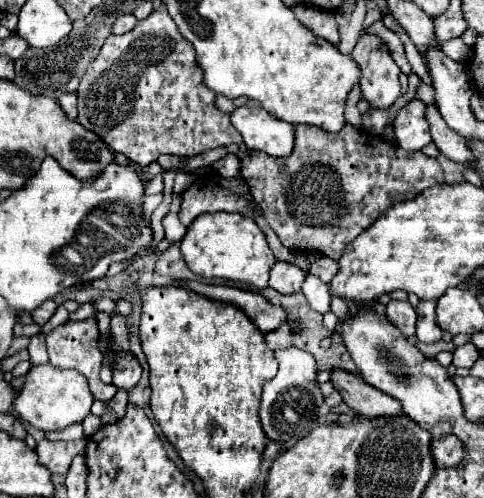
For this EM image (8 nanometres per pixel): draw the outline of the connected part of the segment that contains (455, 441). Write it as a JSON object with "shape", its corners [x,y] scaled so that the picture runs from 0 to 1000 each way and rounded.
{"shape":[[[917,871],[893,884],[893,920],[901,940],[934,940],[946,936],[963,916],[963,900],[950,880],[938,871]]]}

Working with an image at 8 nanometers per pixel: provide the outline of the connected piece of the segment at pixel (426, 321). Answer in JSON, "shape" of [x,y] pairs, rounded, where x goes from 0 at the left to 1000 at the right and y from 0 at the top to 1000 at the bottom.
{"shape":[[[876,602],[864,614],[864,647],[860,647],[860,679],[868,687],[893,691],[913,683],[913,663],[901,651],[901,631],[897,631],[901,606],[897,602]]]}

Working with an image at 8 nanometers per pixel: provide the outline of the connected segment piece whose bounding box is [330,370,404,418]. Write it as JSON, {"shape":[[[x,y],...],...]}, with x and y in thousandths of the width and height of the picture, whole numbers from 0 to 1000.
{"shape":[[[686,743],[690,779],[707,791],[711,807],[752,839],[781,839],[781,835],[818,835],[835,831],[826,807],[810,803],[802,791],[785,787],[781,779],[764,779],[752,759],[723,751],[715,743]]]}

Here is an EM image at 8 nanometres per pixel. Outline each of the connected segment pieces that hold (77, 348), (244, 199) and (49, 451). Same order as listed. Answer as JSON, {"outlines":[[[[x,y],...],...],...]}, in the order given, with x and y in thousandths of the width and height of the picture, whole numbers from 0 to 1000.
{"outlines":[[[[198,639],[140,647],[132,655],[112,659],[103,671],[95,671],[95,699],[99,699],[99,711],[103,711],[103,731],[107,735],[116,735],[116,739],[149,739],[149,743],[161,743],[165,751],[178,755],[178,763],[186,771],[186,783],[190,783],[198,803],[236,799],[240,779],[227,775],[227,771],[207,767],[207,759],[202,759],[211,711],[202,703],[202,647],[198,647]]],[[[434,353],[434,357],[417,357],[417,361],[405,361],[401,369],[393,369],[380,390],[376,390],[376,410],[372,410],[372,426],[368,426],[368,438],[380,454],[393,454],[397,442],[421,426],[492,426],[500,434],[512,434],[512,438],[533,438],[533,434],[545,434],[541,418],[529,410],[517,378],[512,378],[512,365],[492,353],[492,357],[459,357],[459,353]]],[[[87,884],[74,896],[74,912],[83,920],[83,932],[95,936],[103,944],[103,952],[112,956],[132,956],[145,940],[145,928],[153,916],[174,912],[178,900],[178,884],[165,888],[103,888],[103,884]]]]}

